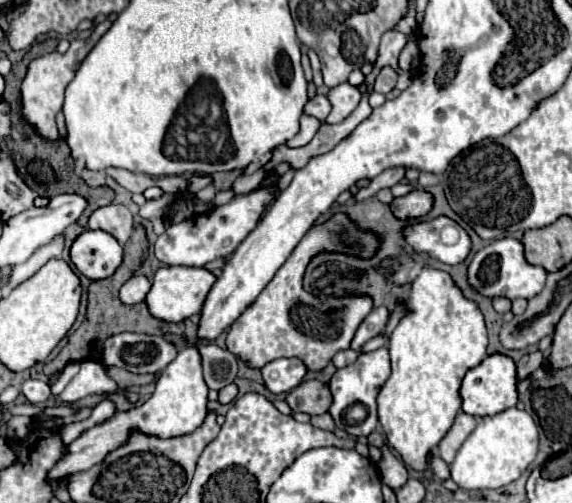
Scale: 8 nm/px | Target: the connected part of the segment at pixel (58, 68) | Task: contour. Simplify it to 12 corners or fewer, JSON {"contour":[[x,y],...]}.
{"contour":[[103,21],[65,55],[31,61],[21,85],[23,117],[45,139],[59,139],[55,115],[63,91],[93,45]]}

